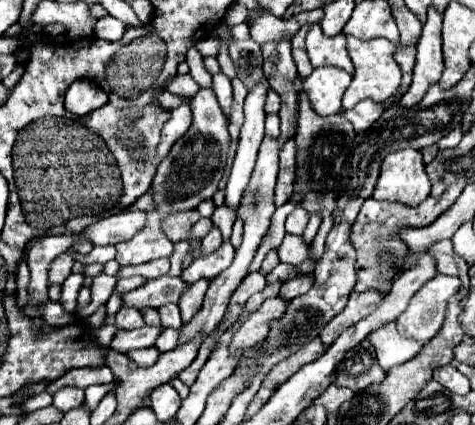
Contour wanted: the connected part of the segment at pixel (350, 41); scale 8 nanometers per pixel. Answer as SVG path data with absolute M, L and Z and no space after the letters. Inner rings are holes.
M347 36L347 50L349 50L349 56L355 64L355 76L343 96L343 110L351 110L357 102L361 102L365 98L371 98L375 102L387 102L387 98L395 96L395 92L401 86L401 68L393 58L397 44L383 40L383 38L363 42L363 40Z

